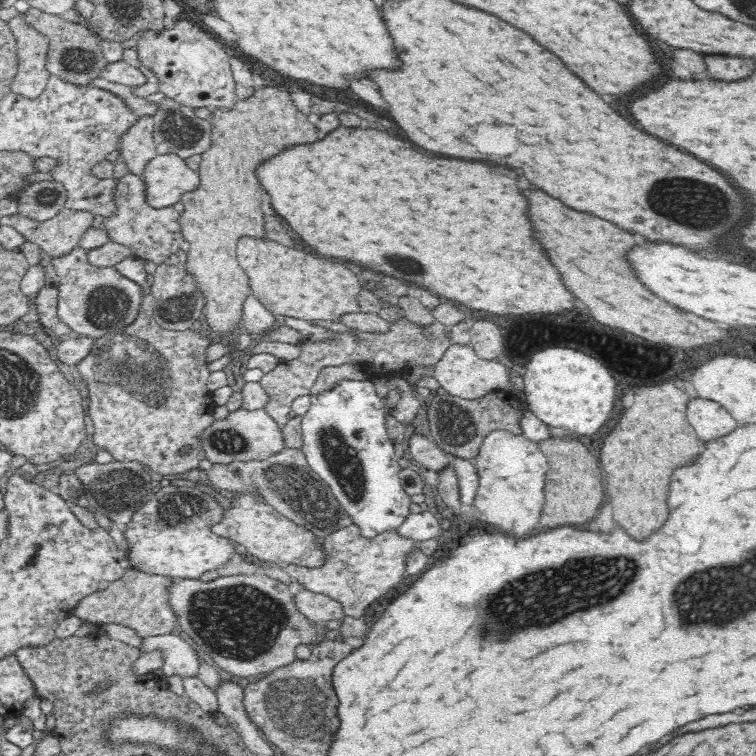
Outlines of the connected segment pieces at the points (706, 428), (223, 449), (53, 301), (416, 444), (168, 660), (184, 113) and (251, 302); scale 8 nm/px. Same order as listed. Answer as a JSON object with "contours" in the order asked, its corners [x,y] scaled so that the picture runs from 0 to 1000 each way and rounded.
{"contours":[[[[926,525],[913,532],[907,548],[910,548],[913,563],[921,569],[929,585],[939,585],[939,582],[947,582],[950,577],[960,577],[966,574],[966,569],[976,563],[974,556],[952,534],[929,529]]],[[[320,540],[304,545],[298,554],[290,554],[276,563],[266,574],[266,583],[272,606],[282,614],[354,608],[357,603],[377,594],[373,566],[351,541],[329,544]]],[[[56,380],[45,392],[46,409],[57,433],[63,433],[82,447],[93,442],[93,433],[87,431],[75,414],[78,384],[71,380]]],[[[546,574],[541,579],[541,598],[549,610],[563,622],[574,622],[579,627],[597,616],[595,603],[582,594],[571,581],[558,574]]],[[[238,836],[188,844],[189,862],[209,860],[217,866],[217,894],[261,894],[262,865],[255,851]]],[[[217,128],[209,136],[209,144],[202,152],[205,172],[202,176],[208,201],[216,204],[233,204],[241,209],[251,209],[257,204],[271,202],[280,192],[280,165],[278,157],[269,157],[257,149],[253,142],[235,138],[226,130]]],[[[323,315],[315,320],[316,351],[331,369],[333,390],[321,402],[320,426],[328,440],[353,440],[372,421],[397,423],[439,423],[451,426],[451,418],[476,414],[475,389],[479,388],[475,364],[450,347],[418,341],[407,333],[386,331],[357,317]]]]}

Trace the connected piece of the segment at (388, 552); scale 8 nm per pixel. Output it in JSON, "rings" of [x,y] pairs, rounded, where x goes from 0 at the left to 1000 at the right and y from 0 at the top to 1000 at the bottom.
{"rings":[[[466,693],[442,706],[425,713],[425,725],[430,730],[430,745],[423,751],[402,751],[394,747],[369,747],[369,750],[413,783],[430,786],[455,803],[455,810],[468,817],[479,816],[487,799],[513,786],[519,778],[534,770],[537,742],[554,717],[534,712],[528,700],[505,704],[493,712],[484,712],[476,696]]]}

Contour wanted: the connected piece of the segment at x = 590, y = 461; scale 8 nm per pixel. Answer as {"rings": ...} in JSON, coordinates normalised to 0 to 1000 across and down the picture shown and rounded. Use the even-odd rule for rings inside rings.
{"rings":[[[728,578],[710,586],[728,612],[728,622],[721,631],[722,667],[720,669],[722,672],[714,683],[717,696],[738,698],[749,693],[762,693],[762,696],[775,693],[791,680],[794,667],[799,664],[799,643],[796,643],[796,624],[791,608],[780,601],[780,595],[772,587],[762,582]]]}

